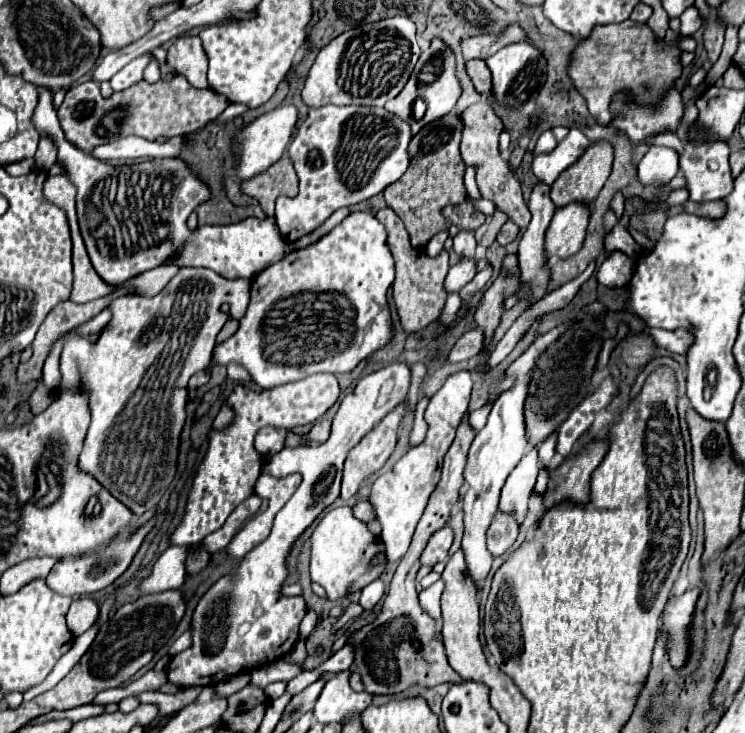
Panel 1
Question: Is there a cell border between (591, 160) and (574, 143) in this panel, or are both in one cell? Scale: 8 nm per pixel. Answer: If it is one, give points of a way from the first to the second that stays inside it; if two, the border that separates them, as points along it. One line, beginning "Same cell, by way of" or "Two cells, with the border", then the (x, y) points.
Two cells, with the border (551, 185), (555, 183), (555, 180), (567, 168), (578, 162), (582, 153), (591, 146), (592, 142)

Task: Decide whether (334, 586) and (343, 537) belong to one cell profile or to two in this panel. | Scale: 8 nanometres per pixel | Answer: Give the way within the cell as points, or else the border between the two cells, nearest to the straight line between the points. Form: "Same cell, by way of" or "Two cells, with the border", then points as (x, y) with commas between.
Same cell, by way of (341, 563)

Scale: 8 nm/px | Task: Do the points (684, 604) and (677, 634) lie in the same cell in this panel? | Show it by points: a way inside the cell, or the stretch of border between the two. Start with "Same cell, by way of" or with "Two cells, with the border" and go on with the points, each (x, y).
Same cell, by way of (680, 619)

